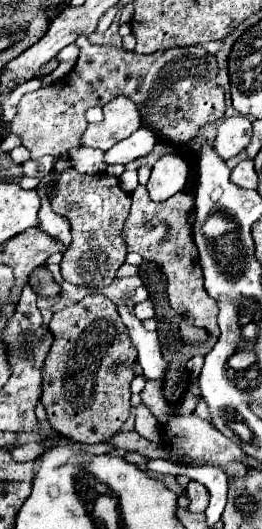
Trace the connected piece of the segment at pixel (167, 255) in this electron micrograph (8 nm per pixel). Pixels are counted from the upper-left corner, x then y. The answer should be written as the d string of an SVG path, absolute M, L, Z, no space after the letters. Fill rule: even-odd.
M139 185L131 197L133 197L133 205L131 205L131 213L125 221L127 225L123 231L127 251L135 251L143 255L143 259L155 261L157 265L161 265L169 283L167 293L169 293L171 307L177 309L179 313L185 313L187 317L195 317L197 327L203 327L211 335L219 337L219 327L217 327L219 307L217 307L217 301L209 297L209 293L203 287L203 273L201 273L201 267L197 265L197 247L191 237L189 211L193 209L193 197L181 191L173 195L173 199L167 199L165 203L155 203L149 199L147 189L143 185ZM163 223L167 223L169 227L167 241L165 241Z

